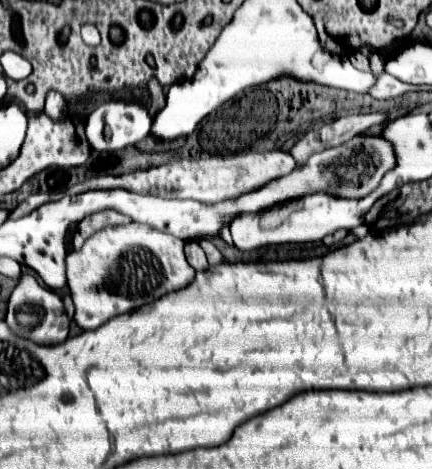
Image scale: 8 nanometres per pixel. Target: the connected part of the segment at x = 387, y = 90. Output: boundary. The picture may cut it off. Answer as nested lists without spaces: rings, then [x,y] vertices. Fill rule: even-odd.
[[[389,74],[381,76],[381,80],[377,80],[377,84],[373,86],[373,92],[369,92],[373,98],[377,100],[393,100],[397,96],[403,96],[405,92],[411,92],[413,86],[411,84],[405,84]]]

